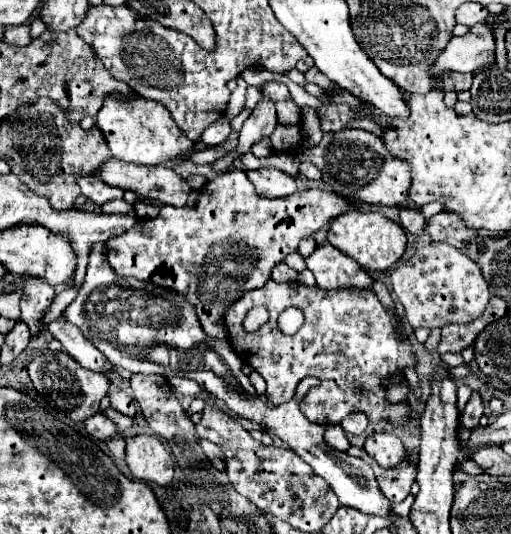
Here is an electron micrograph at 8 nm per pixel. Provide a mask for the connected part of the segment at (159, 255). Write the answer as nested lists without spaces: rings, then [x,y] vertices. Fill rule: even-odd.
[[[230,170],[218,174],[208,186],[202,188],[198,204],[194,208],[164,206],[154,220],[138,220],[136,226],[106,242],[106,260],[120,276],[132,276],[146,282],[156,282],[172,290],[188,294],[188,300],[196,306],[196,314],[208,336],[226,338],[222,314],[224,310],[248,290],[264,286],[272,268],[284,260],[286,254],[298,252],[298,242],[304,236],[312,236],[318,228],[334,220],[336,216],[354,210],[344,198],[328,190],[298,190],[286,198],[260,198],[248,180],[244,170]]]

